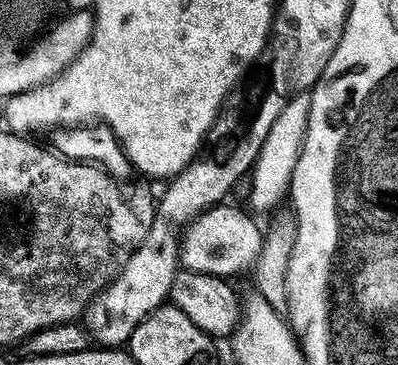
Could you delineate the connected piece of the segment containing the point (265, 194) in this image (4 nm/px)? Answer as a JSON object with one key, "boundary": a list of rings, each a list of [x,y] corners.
{"boundary":[[[304,90],[294,95],[290,100],[281,105],[282,110],[275,120],[269,125],[268,138],[261,147],[260,154],[256,157],[254,167],[250,174],[250,195],[248,197],[249,207],[253,210],[275,209],[285,199],[291,182],[291,175],[295,170],[296,162],[299,160],[299,150],[303,146],[303,138],[306,137],[308,114],[311,110],[310,91]]]}

